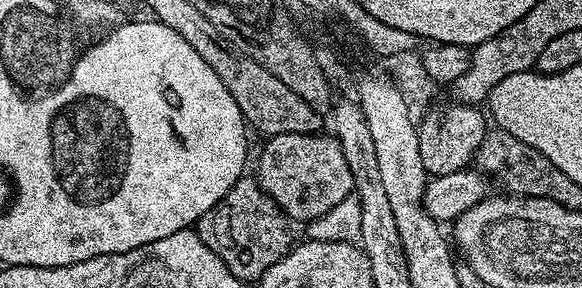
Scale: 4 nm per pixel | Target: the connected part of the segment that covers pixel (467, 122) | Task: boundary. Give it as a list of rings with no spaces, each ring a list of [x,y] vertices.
[[[455,101],[449,104],[449,107],[433,106],[418,126],[422,165],[432,177],[465,170],[475,160],[476,151],[490,130],[489,120],[479,106]]]

